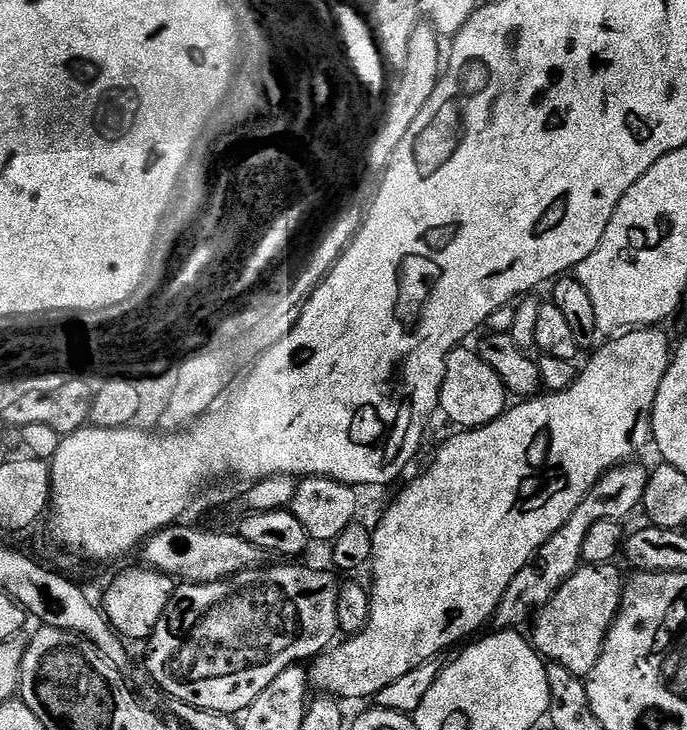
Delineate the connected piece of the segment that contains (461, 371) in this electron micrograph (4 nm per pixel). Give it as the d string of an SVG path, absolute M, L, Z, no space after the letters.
M468 346L454 348L446 362L446 374L440 391L441 413L445 412L460 430L484 428L494 422L509 407L510 393L504 387L502 378L482 362L479 351L468 349Z

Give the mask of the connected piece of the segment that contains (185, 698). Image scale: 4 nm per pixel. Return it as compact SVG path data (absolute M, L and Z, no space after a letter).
M286 562L282 568L268 568L261 566L251 568L249 572L239 572L237 576L231 576L228 580L219 580L209 584L186 584L181 583L175 589L173 596L170 598L169 605L166 606L165 613L161 615L156 629L146 640L148 646L148 672L152 675L152 680L168 696L173 696L173 701L190 706L198 706L202 710L214 710L215 712L226 712L229 714L243 714L248 711L248 707L286 670L291 664L304 664L316 659L317 656L328 651L333 647L334 641L340 632L338 626L338 594L340 593L340 584L337 577L331 571L319 572L316 568L295 568L295 563Z

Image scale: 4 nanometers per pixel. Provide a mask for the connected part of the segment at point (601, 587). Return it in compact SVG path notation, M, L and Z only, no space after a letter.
M615 563L584 564L573 576L566 578L566 582L562 582L560 589L547 602L540 605L531 621L533 624L530 643L544 657L545 661L562 666L566 670L570 670L570 674L581 678L587 678L590 670L594 670L594 662L598 662L598 658L602 654L608 631L614 618L620 612L620 603L624 597L626 576L625 573L620 573L616 567Z

